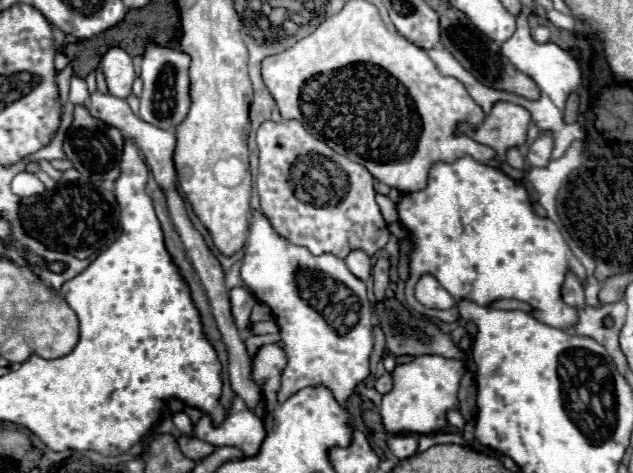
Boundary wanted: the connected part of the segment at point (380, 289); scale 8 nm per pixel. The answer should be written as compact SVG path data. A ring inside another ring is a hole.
M380 256L376 266L374 266L374 296L376 300L382 300L386 296L386 288L390 284L390 276L388 276L388 270L390 270L390 262L388 258Z

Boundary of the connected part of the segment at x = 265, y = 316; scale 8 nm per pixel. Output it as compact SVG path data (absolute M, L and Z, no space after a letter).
M256 302L254 310L252 310L252 316L250 316L250 322L254 324L254 322L260 322L260 320L270 320L270 318L272 318L272 314L270 314L268 306L264 306L264 304Z

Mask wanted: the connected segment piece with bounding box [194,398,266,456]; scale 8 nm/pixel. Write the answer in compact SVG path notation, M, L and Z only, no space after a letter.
M234 398L232 410L228 412L222 426L212 426L212 420L202 416L194 426L194 436L216 448L236 446L244 452L244 456L256 456L266 438L266 428L240 398Z

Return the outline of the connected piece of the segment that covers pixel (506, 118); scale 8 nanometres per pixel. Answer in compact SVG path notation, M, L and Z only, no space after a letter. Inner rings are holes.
M496 102L492 106L492 112L486 116L484 124L476 130L468 130L468 134L476 142L494 148L498 152L500 168L512 178L516 178L518 172L504 162L504 154L508 148L522 146L526 142L526 132L530 122L532 118L526 108L512 102Z

